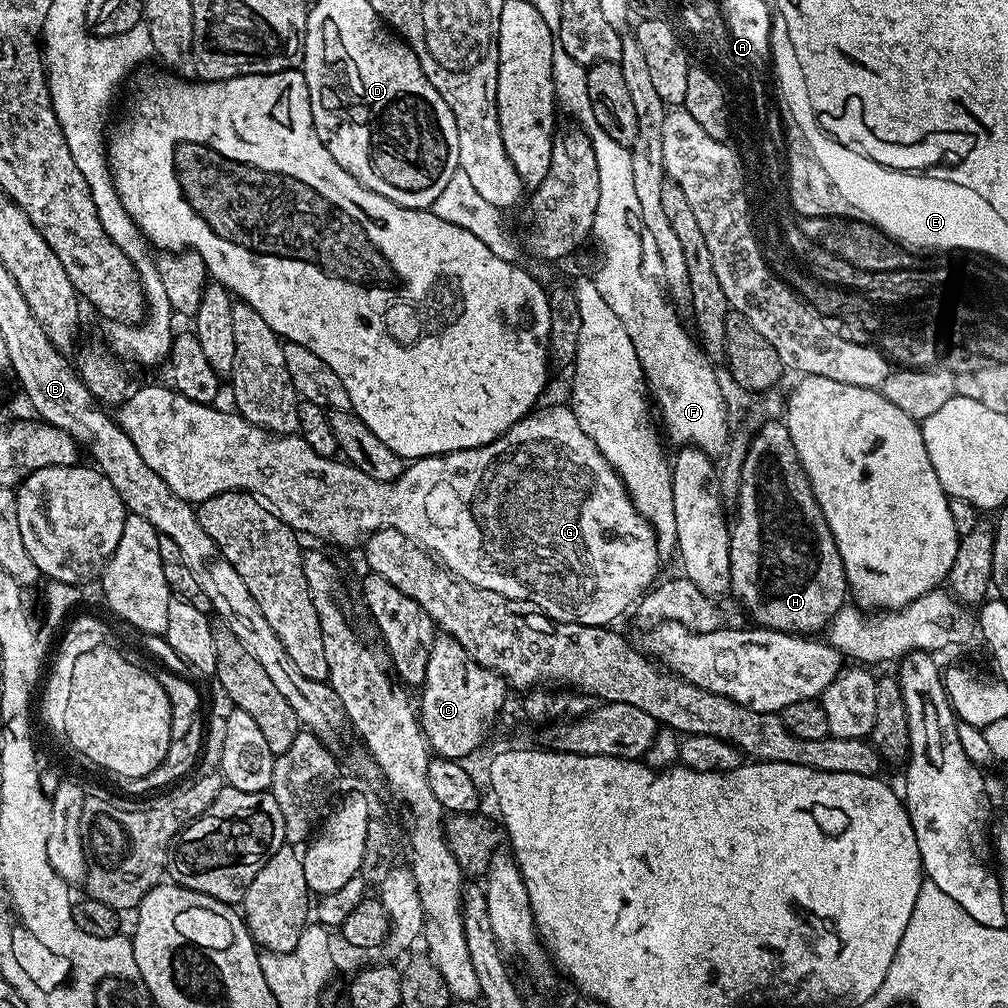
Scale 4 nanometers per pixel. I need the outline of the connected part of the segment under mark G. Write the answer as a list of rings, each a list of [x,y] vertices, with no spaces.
[[[144,384],[137,392],[135,389],[124,403],[115,409],[114,419],[121,430],[134,442],[135,449],[141,454],[146,465],[150,466],[163,482],[166,482],[178,498],[188,501],[193,506],[199,506],[203,500],[209,500],[223,492],[246,492],[263,502],[293,532],[297,534],[309,532],[310,535],[317,536],[328,544],[337,544],[340,548],[352,548],[356,543],[357,547],[372,533],[393,528],[398,534],[406,534],[406,538],[410,538],[417,546],[432,553],[451,575],[468,584],[478,586],[482,590],[494,590],[494,594],[502,594],[506,598],[534,602],[534,606],[541,608],[552,620],[582,626],[603,628],[611,625],[613,623],[611,620],[618,619],[632,603],[633,607],[657,583],[661,575],[659,572],[662,557],[660,548],[656,544],[656,532],[652,524],[636,509],[634,502],[628,496],[628,487],[624,485],[619,474],[612,469],[610,462],[606,462],[598,446],[594,446],[586,430],[578,426],[578,418],[574,418],[571,407],[544,409],[541,407],[539,410],[529,412],[514,426],[510,426],[510,430],[503,432],[494,442],[477,448],[448,452],[445,456],[424,456],[420,460],[411,461],[397,480],[375,480],[370,478],[370,474],[362,474],[362,470],[358,470],[343,459],[314,454],[314,450],[310,450],[310,446],[298,434],[277,436],[265,432],[264,429],[244,419],[235,410],[223,412],[220,406],[199,404],[178,394],[173,388],[160,384]]]

